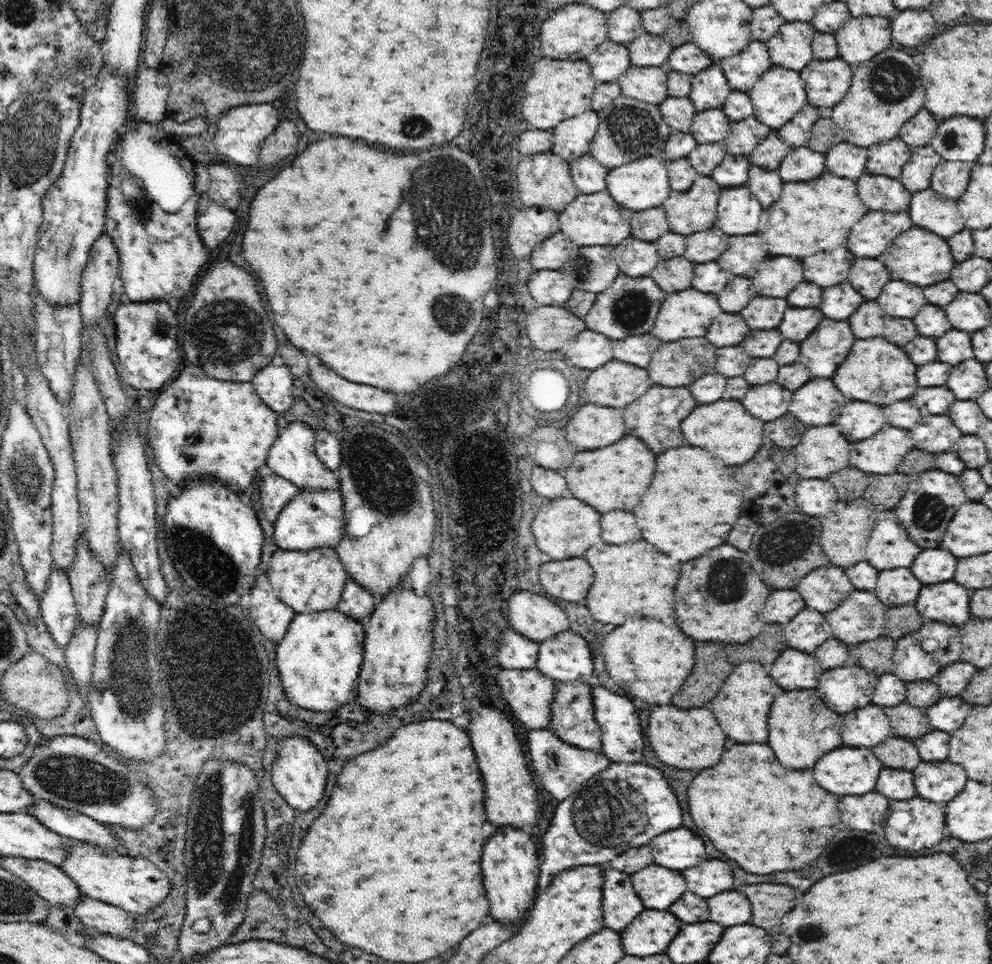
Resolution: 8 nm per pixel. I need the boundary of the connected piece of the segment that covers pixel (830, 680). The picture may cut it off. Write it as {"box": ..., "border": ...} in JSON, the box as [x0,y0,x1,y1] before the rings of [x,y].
{"box":[815,664,875,714],"border":[[[858,664],[842,665],[823,671],[815,689],[830,710],[846,714],[872,704],[875,681]]]}

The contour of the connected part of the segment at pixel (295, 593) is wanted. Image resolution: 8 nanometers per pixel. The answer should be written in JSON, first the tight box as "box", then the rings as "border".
{"box":[267,548,347,613],"border":[[[316,548],[310,551],[276,550],[267,569],[267,578],[280,600],[296,613],[339,609],[347,571],[335,548]]]}

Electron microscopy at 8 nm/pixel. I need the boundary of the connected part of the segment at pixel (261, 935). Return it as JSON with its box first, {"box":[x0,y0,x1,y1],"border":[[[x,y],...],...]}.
{"box":[227,889,287,945],"border":[[[262,889],[251,890],[247,909],[242,922],[228,937],[227,944],[233,945],[247,940],[267,940],[280,942],[287,924],[284,910],[274,897]]]}

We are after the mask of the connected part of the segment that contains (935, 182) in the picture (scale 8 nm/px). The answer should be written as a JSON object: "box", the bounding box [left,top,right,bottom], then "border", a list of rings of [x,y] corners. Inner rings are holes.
{"box":[931,159,973,200],"border":[[[942,159],[933,170],[931,187],[945,197],[958,200],[968,186],[972,166],[973,162]]]}

